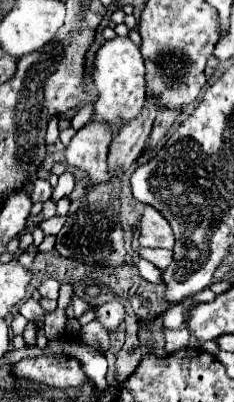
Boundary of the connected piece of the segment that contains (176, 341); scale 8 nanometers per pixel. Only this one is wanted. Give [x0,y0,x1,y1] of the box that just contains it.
[164,330,190,352]

